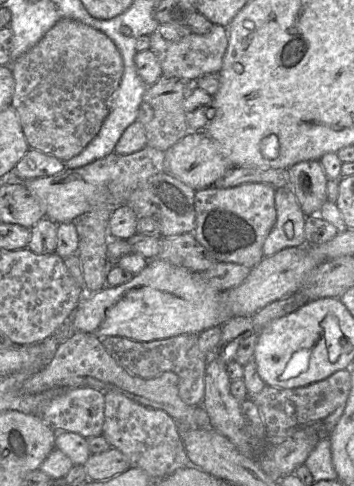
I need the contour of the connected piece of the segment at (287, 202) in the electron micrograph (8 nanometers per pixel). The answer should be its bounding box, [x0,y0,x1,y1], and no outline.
[263,186,306,257]

